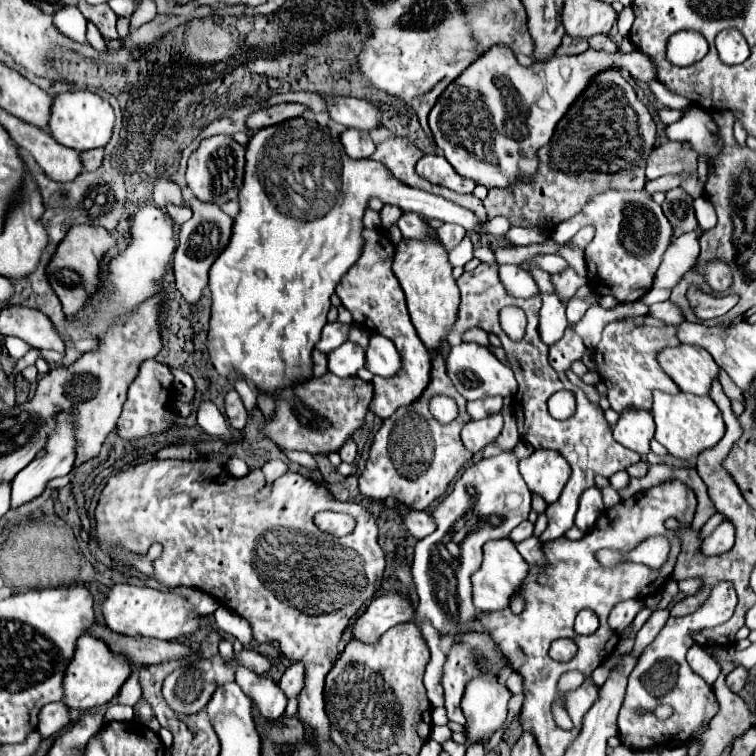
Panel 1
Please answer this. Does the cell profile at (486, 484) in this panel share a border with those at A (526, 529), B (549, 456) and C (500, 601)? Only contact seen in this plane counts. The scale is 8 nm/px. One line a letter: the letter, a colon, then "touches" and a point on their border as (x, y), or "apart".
A: touches (516, 526)
B: touches (523, 479)
C: touches (478, 568)

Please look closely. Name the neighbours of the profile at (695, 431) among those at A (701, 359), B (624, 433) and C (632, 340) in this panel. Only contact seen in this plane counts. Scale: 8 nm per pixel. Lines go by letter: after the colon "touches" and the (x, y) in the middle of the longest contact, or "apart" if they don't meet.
A: touches (693, 393)
B: touches (654, 423)
C: touches (661, 390)

